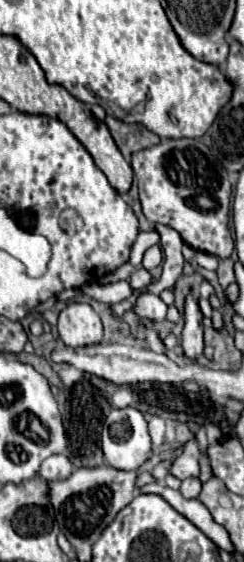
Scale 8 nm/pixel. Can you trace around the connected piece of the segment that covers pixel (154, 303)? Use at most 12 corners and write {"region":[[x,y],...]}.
{"region":[[141,295],[135,311],[151,321],[163,321],[167,305],[159,295]]}

